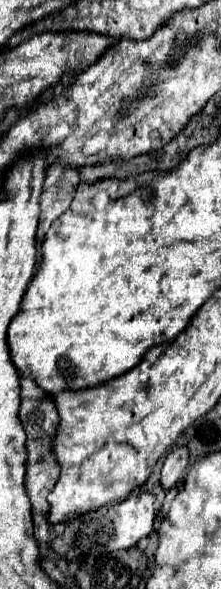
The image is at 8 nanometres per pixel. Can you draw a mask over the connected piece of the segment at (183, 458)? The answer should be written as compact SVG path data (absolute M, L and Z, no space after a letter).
M176 447L172 453L168 453L168 457L164 459L162 473L160 473L160 483L166 491L172 489L180 481L180 477L184 475L188 467L188 459L190 459L188 447Z

